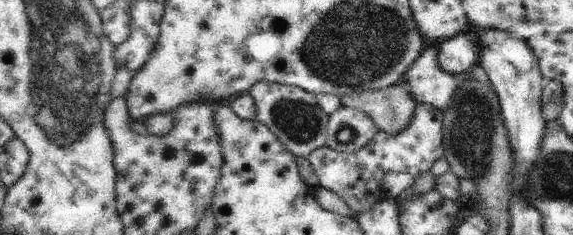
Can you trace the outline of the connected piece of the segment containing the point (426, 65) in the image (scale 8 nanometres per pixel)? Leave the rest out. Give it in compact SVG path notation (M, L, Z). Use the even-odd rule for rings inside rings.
M432 42L418 60L410 65L403 80L410 85L412 97L417 104L434 105L440 111L446 111L460 83L472 79L474 75L472 70L454 75L442 71L436 61L436 55L438 55L438 46L434 47Z

